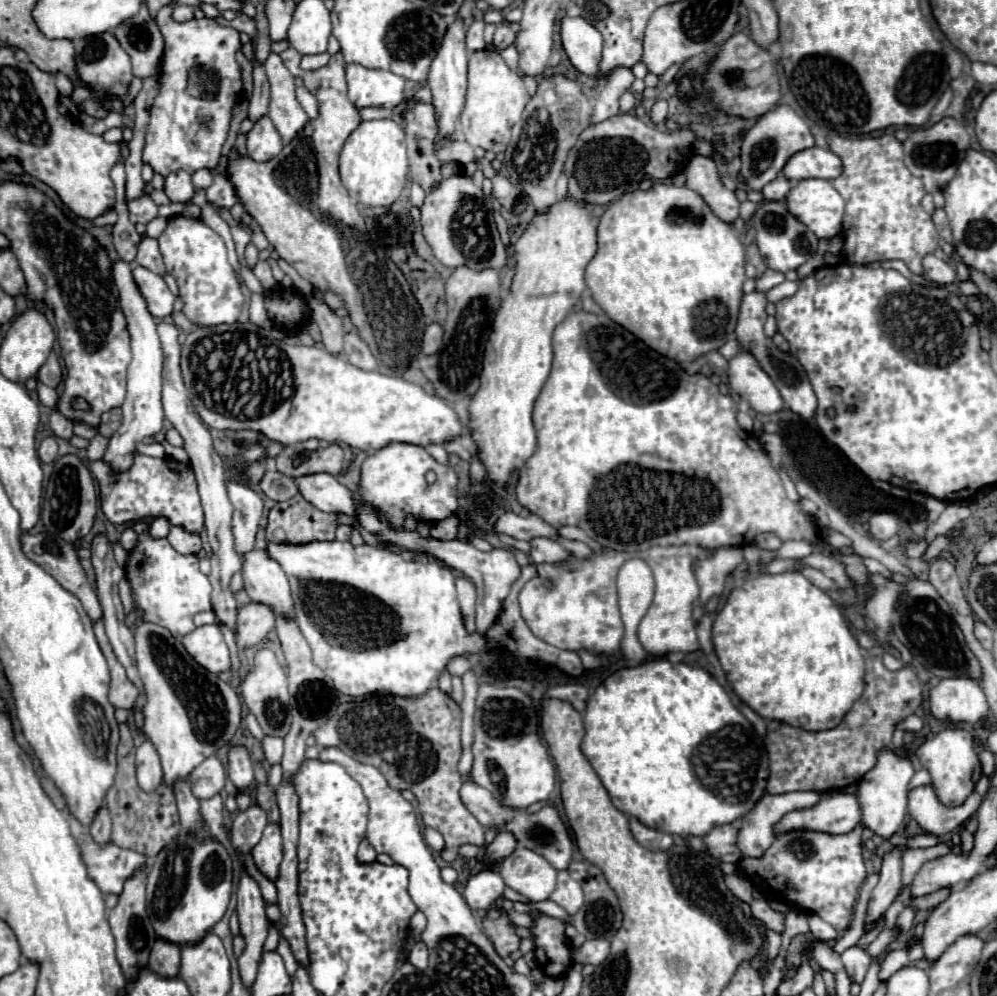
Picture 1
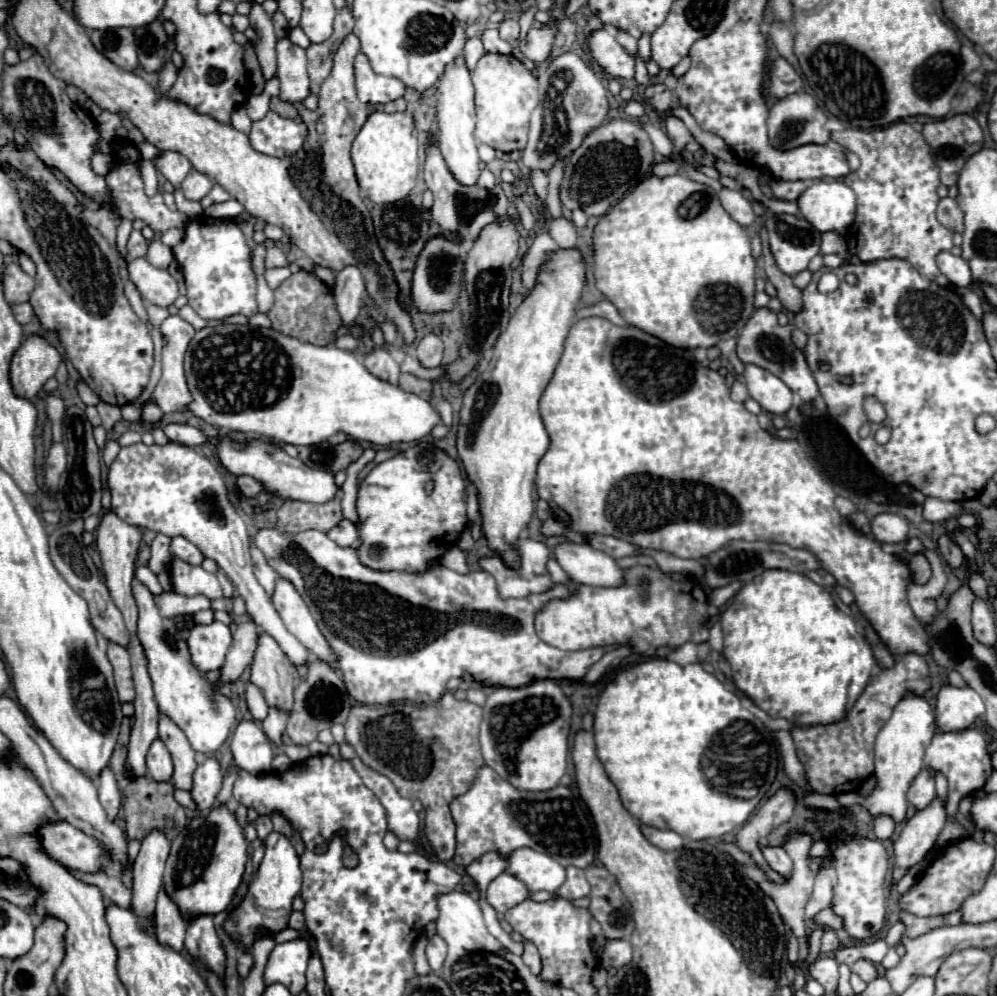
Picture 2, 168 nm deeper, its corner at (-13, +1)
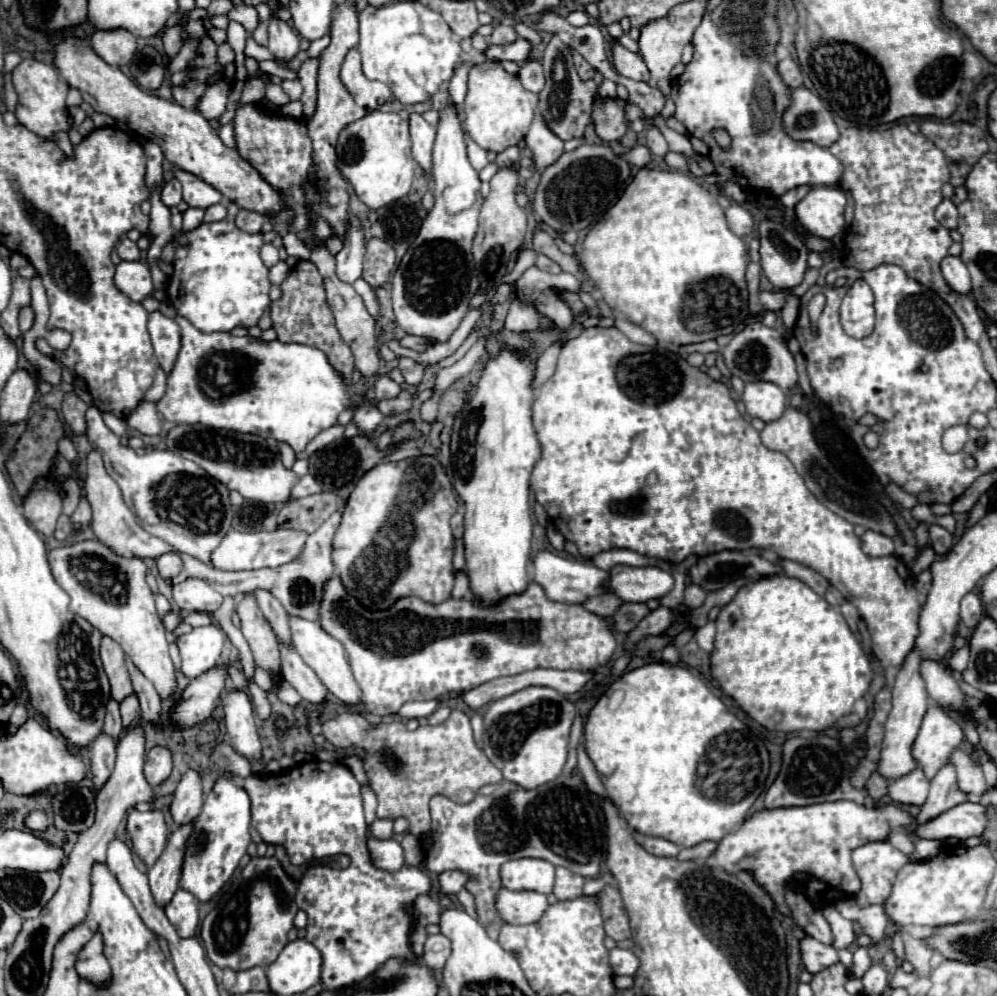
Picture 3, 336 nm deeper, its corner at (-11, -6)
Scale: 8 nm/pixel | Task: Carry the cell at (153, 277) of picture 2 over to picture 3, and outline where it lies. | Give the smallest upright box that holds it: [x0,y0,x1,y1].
[114,261,166,303]

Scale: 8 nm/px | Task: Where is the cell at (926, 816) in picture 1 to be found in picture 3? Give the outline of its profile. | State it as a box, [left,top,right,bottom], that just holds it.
[888,767,930,805]

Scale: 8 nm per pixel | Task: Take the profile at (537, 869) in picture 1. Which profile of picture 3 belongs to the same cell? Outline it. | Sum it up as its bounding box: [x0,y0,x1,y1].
[500,859,554,893]

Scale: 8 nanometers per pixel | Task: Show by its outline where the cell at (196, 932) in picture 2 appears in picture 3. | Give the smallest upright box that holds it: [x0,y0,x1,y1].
[164,889,200,939]

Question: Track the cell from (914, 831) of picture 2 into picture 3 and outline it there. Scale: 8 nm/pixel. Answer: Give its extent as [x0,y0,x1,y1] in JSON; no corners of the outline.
[916,765,968,823]

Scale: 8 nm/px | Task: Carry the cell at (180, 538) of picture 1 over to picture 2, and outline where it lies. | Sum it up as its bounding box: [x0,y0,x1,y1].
[170,536,204,564]

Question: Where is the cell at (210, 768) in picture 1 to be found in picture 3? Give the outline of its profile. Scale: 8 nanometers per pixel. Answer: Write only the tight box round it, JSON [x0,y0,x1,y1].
[170,769,204,825]

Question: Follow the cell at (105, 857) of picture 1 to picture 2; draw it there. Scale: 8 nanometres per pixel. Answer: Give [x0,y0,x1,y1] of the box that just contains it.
[40,820,106,872]

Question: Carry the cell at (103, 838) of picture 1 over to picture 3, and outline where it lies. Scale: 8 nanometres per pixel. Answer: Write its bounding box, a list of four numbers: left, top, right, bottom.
[90,733,116,791]

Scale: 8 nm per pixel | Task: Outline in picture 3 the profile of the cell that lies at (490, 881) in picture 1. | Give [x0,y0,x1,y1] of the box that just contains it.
[496,889,548,925]

